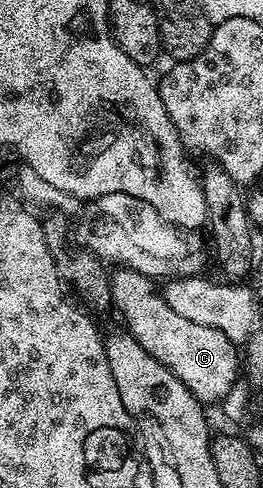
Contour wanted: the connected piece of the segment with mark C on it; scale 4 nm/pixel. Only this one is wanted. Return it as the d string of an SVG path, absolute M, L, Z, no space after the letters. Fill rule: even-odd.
M116 268L110 274L111 304L123 313L126 332L169 369L200 403L226 402L232 396L235 380L241 377L241 353L233 342L213 327L201 327L177 315L164 300L156 282L137 270ZM116 272L116 273L114 273ZM156 285L156 289L155 289Z

